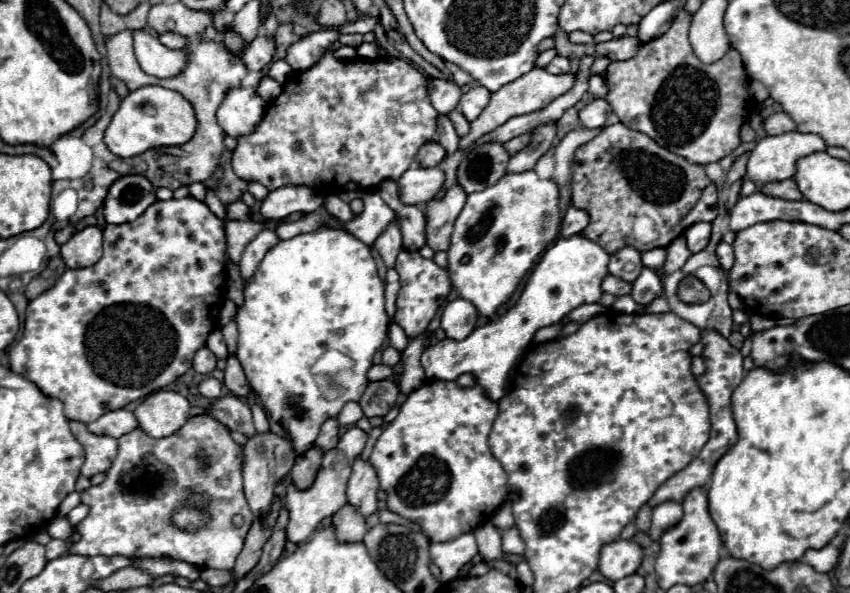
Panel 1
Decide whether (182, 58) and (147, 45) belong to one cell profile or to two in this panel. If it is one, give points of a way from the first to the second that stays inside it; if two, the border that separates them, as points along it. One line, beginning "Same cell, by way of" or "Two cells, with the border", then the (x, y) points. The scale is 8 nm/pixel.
Same cell, by way of (159, 59)

